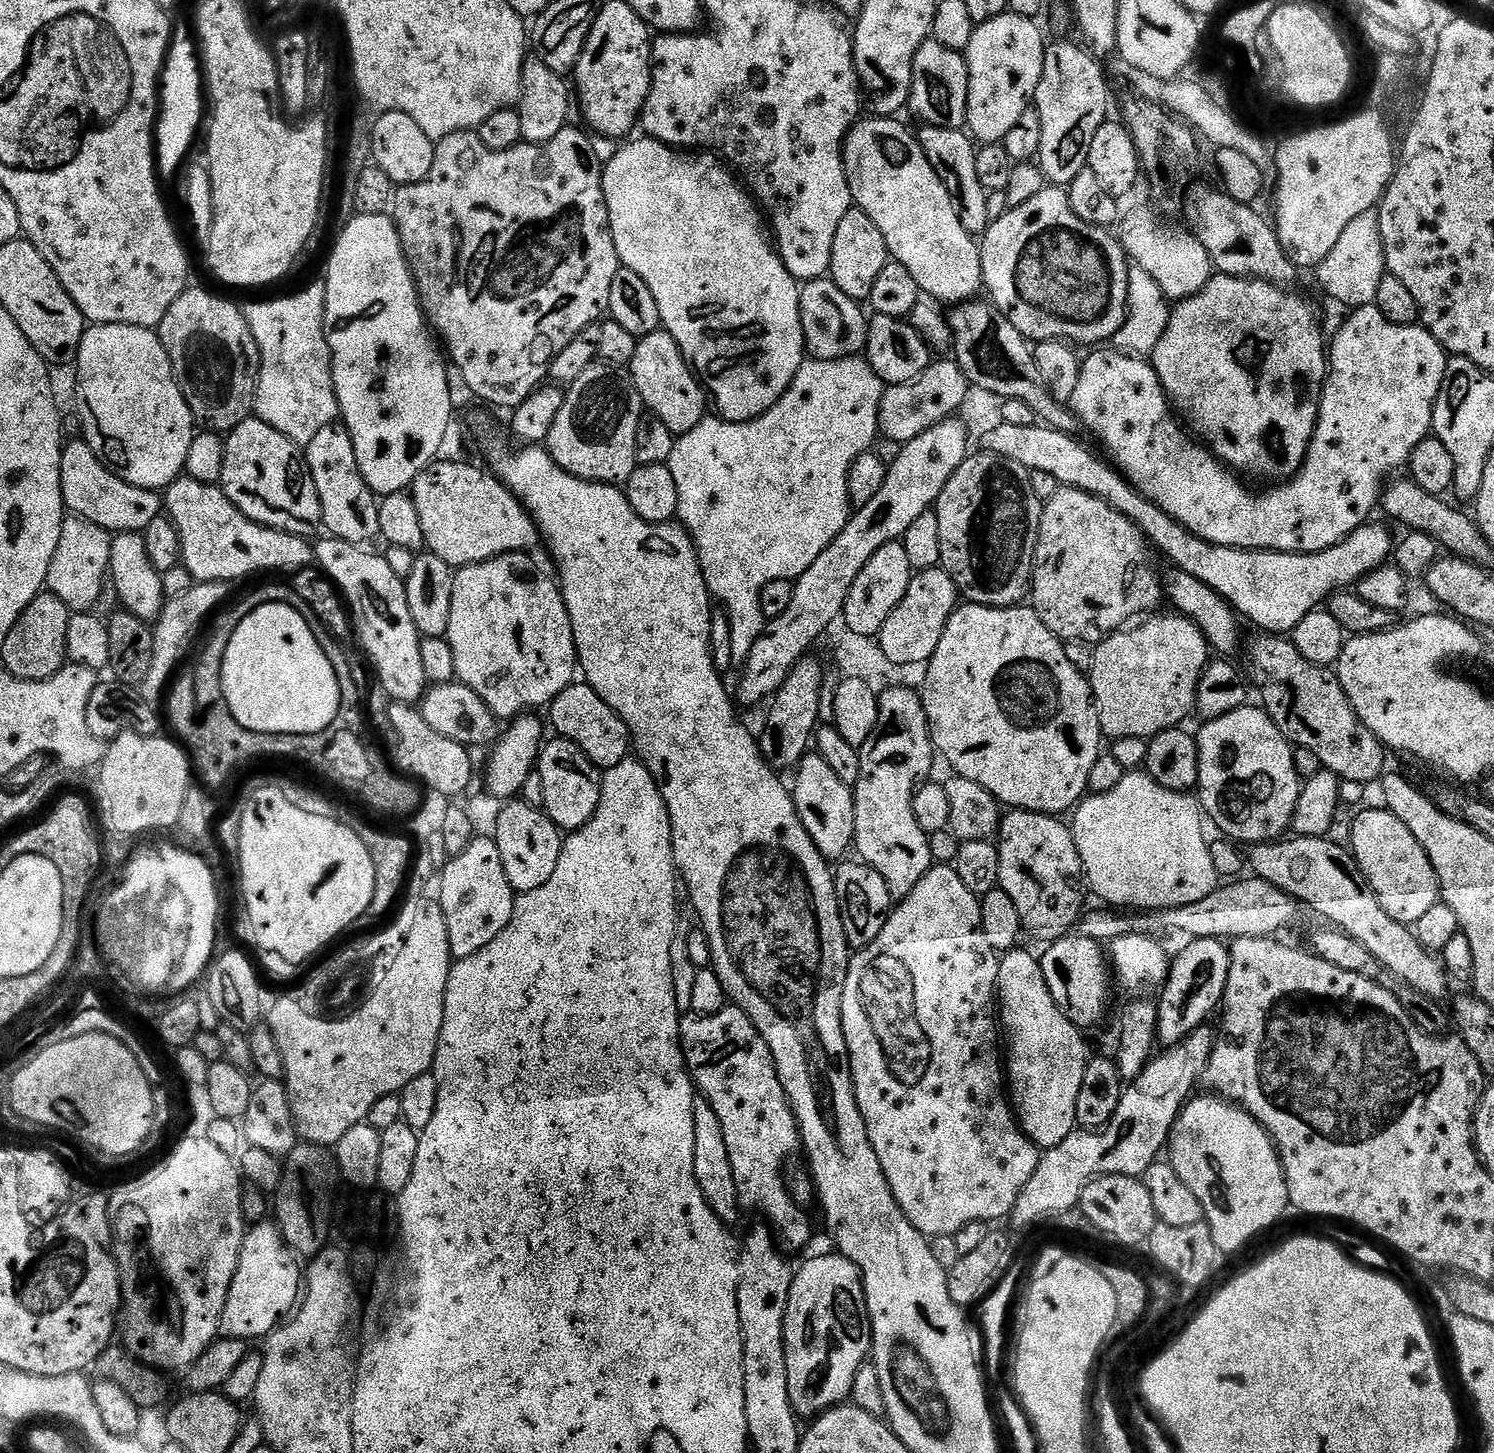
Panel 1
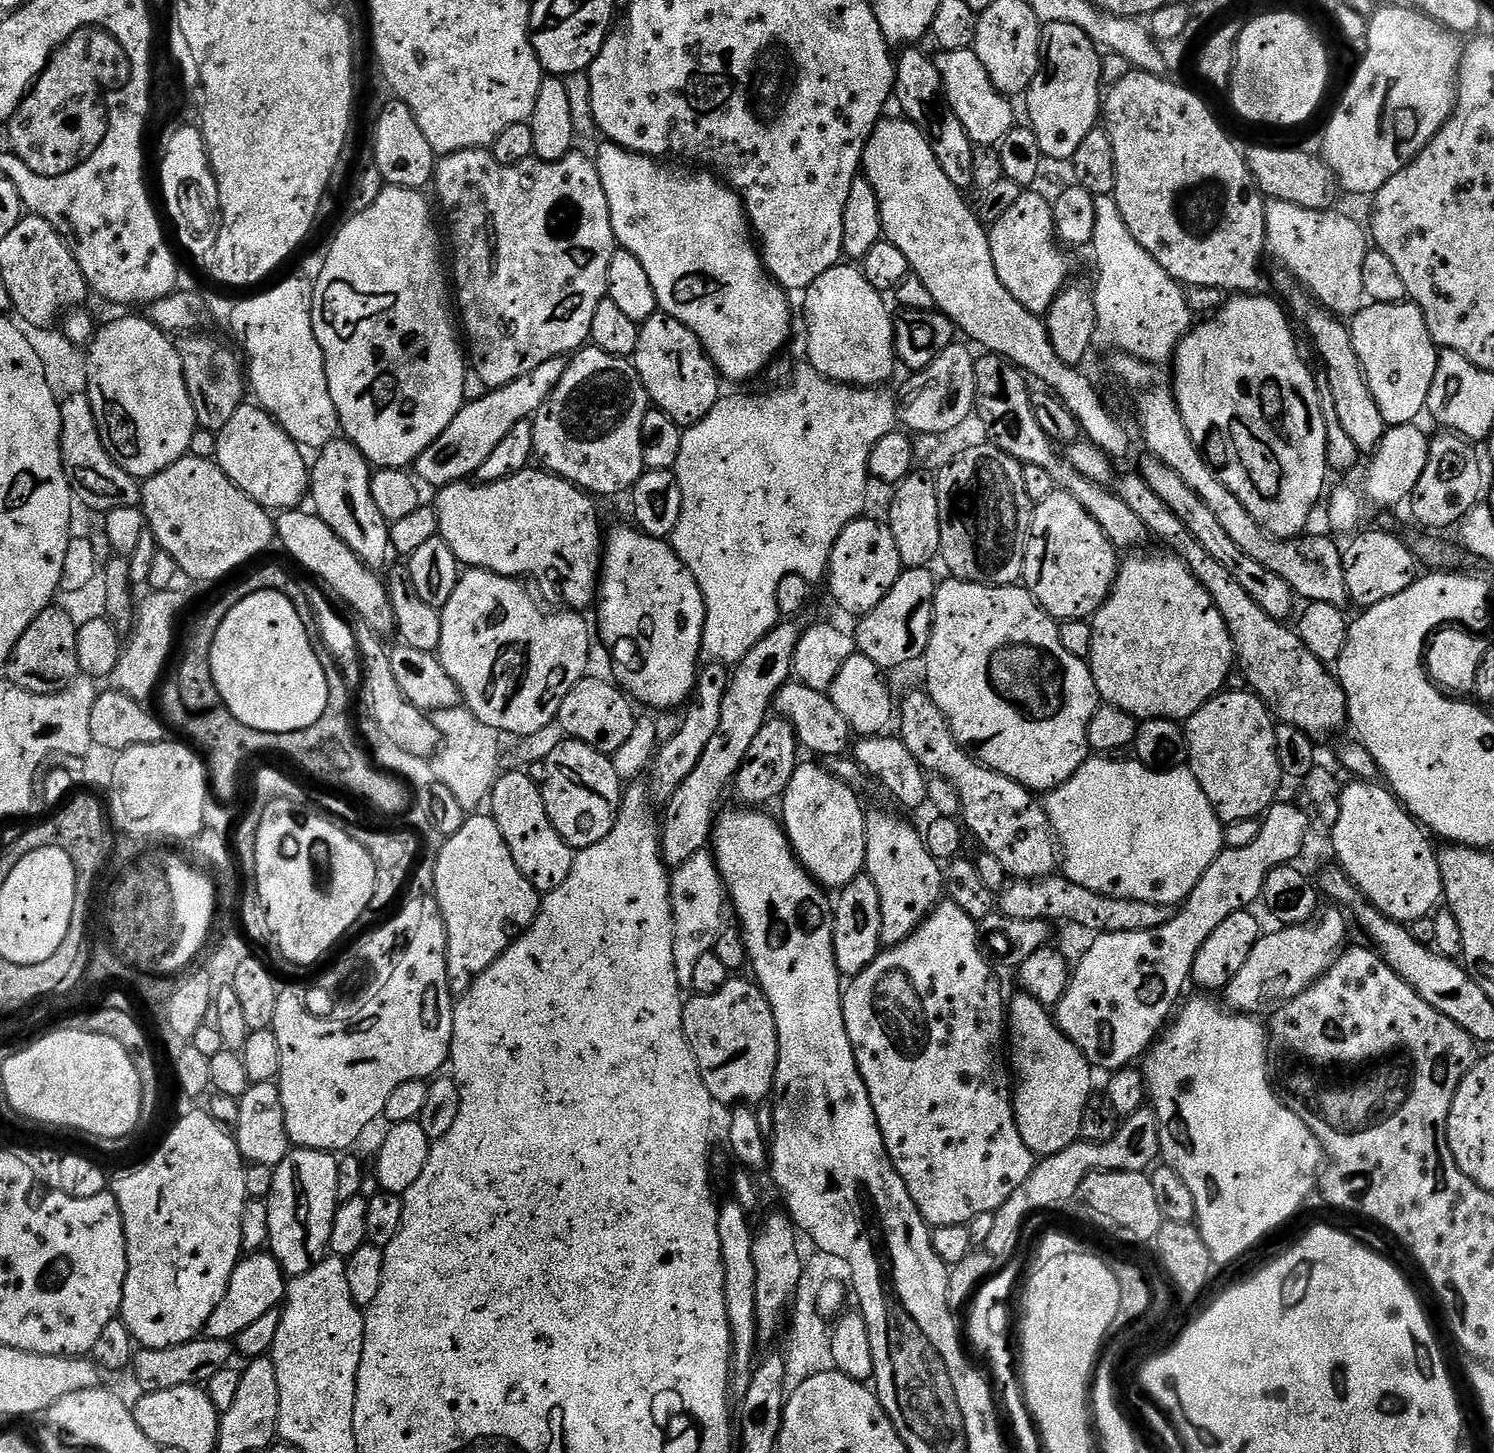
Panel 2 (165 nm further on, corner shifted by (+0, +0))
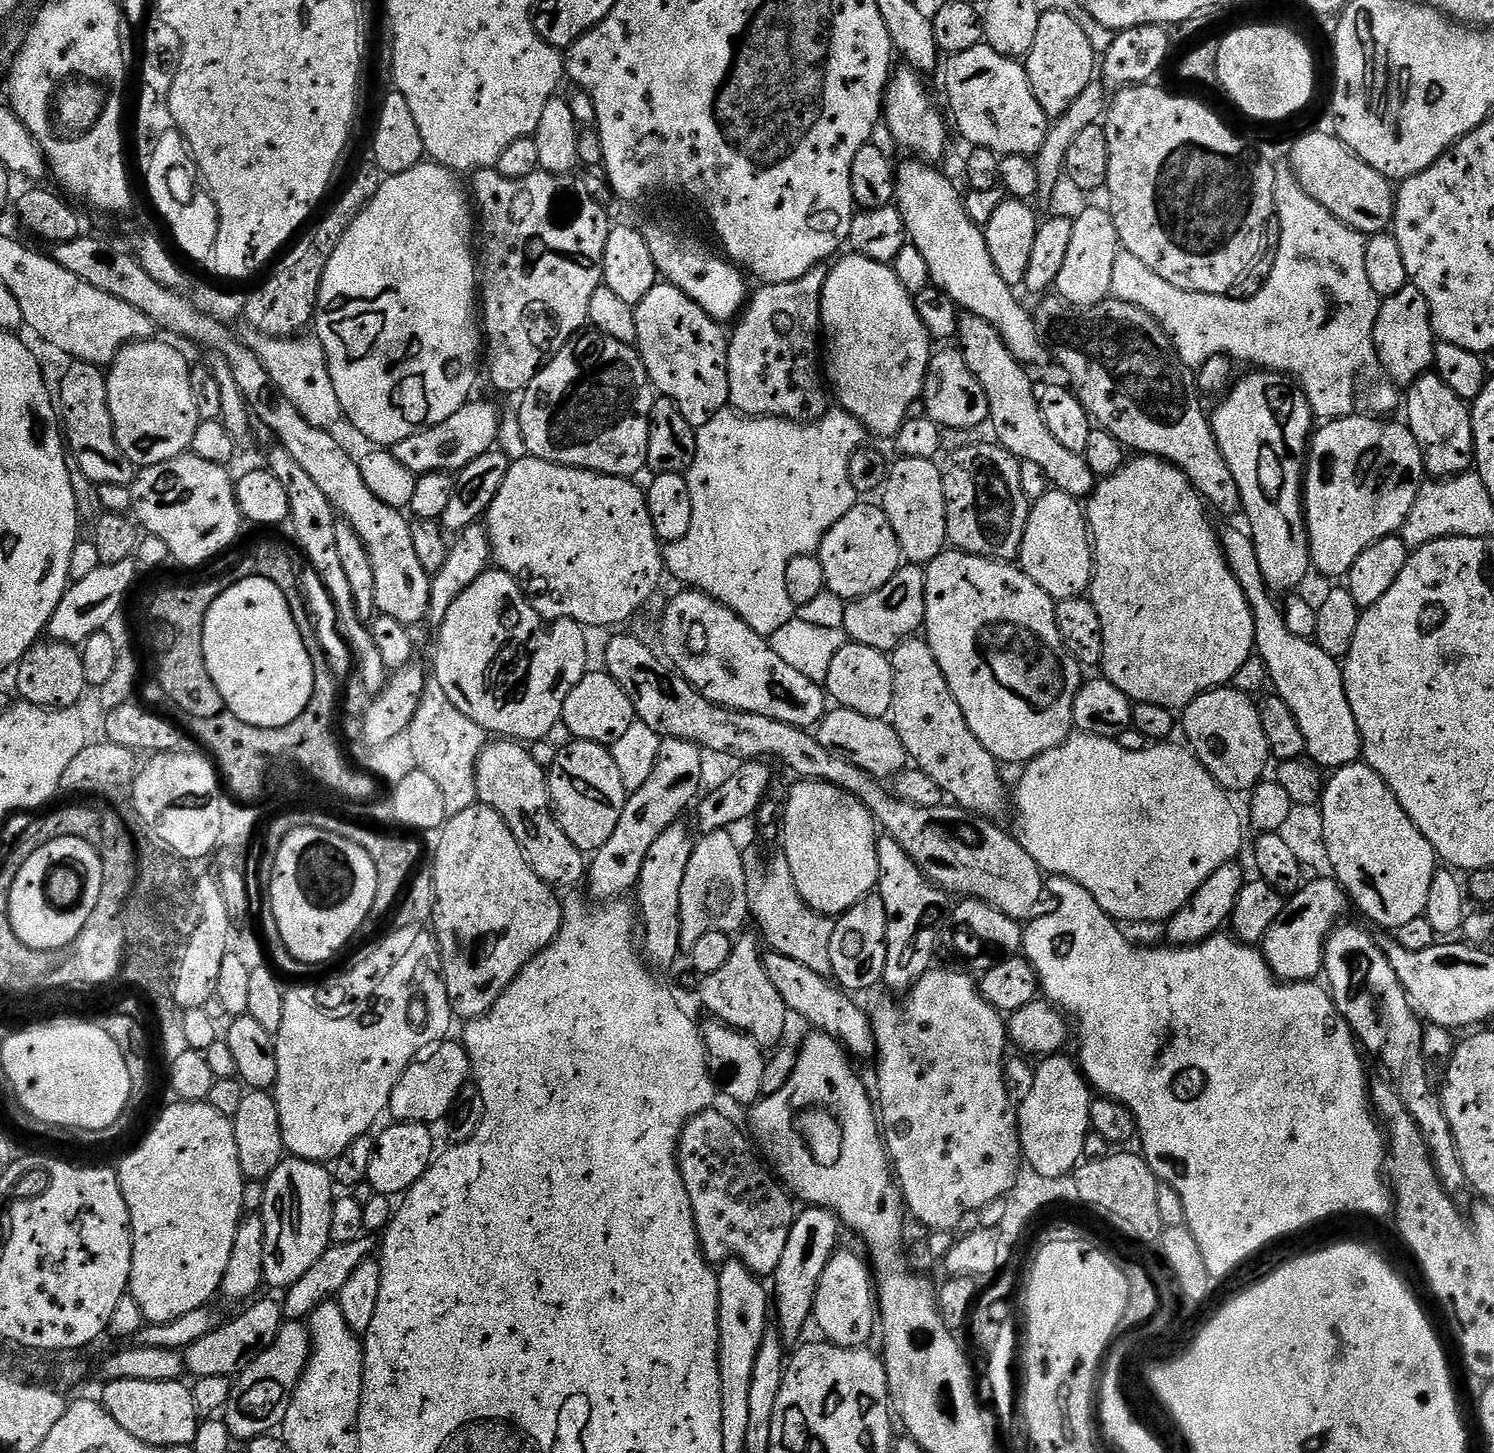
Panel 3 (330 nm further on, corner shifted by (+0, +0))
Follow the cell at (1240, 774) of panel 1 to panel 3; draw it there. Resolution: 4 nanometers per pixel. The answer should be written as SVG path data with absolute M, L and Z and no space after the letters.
M1231 686L1212 688L1183 709L1182 728L1183 724L1187 747L1229 793L1247 793L1265 779L1270 753L1260 710L1253 697Z

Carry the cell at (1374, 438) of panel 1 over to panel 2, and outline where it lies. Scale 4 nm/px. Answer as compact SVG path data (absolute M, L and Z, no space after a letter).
M1411 302L1369 303L1351 317L1350 331L1354 351L1358 353L1358 362L1362 362L1362 370L1366 374L1370 394L1374 394L1374 402L1378 402L1378 410L1382 414L1385 425L1395 426L1419 421L1420 411L1423 413L1428 407L1430 386L1434 382L1434 374L1438 366L1438 349L1426 326L1424 311Z

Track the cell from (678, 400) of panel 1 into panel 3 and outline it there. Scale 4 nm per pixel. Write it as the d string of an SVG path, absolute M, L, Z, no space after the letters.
M657 282L646 294L641 304L635 305L636 321L638 322L638 334L635 347L640 354L640 360L646 366L648 376L652 380L652 387L659 395L672 400L678 410L682 410L682 418L690 422L694 429L706 426L714 414L725 411L728 403L728 341L729 337L723 332L721 321L711 320L682 290L678 290L673 284Z

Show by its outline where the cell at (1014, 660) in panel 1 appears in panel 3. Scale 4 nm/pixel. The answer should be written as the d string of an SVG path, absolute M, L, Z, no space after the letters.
M945 550L942 554L938 554L938 558L931 560L926 566L924 581L926 582L926 614L924 615L923 631L926 633L930 650L946 678L958 706L962 706L962 714L966 718L970 730L974 730L974 738L978 738L978 742L982 742L982 746L986 746L988 753L1004 766L1007 764L1024 766L1028 761L1059 748L1074 732L1072 723L1074 698L1082 683L1082 677L1080 677L1082 665L1068 652L1068 648L1060 636L1056 621L1057 601L1053 600L1050 594L1046 594L1046 590L1042 590L1042 586L1038 586L1038 582L1034 582L1034 578L1027 576L1024 569L1015 563L991 560L985 556L975 556L959 550Z

